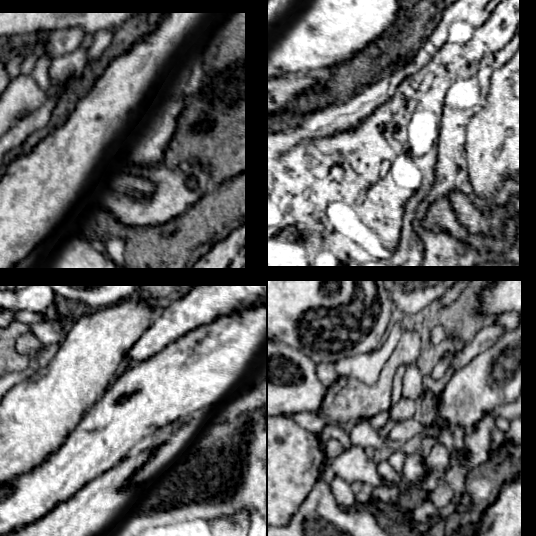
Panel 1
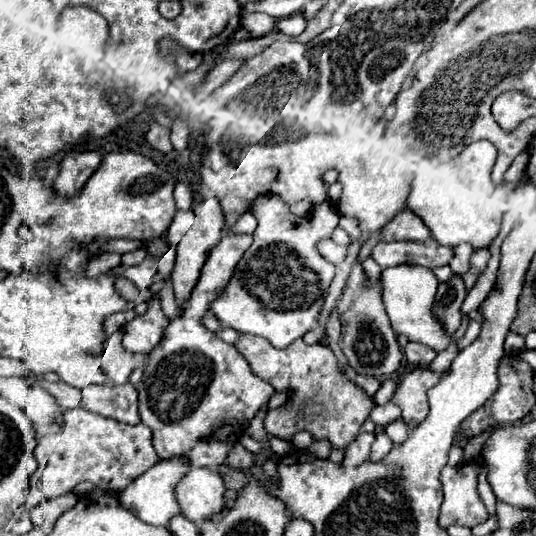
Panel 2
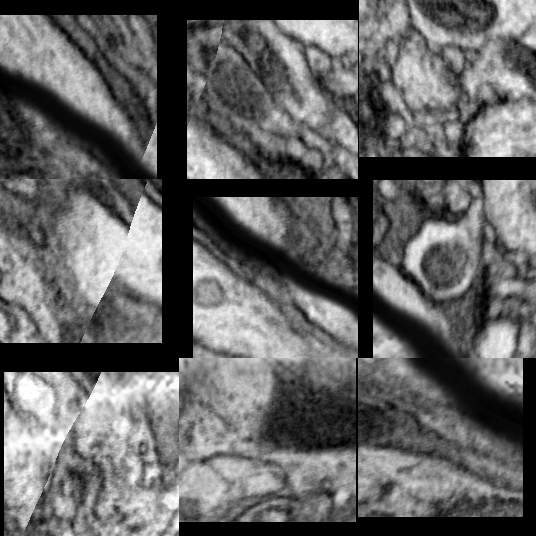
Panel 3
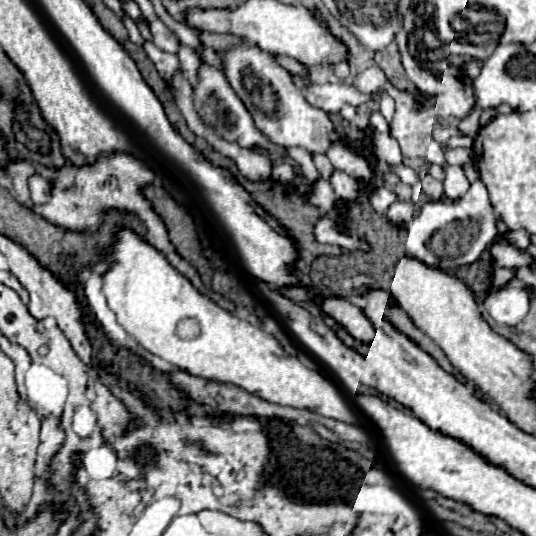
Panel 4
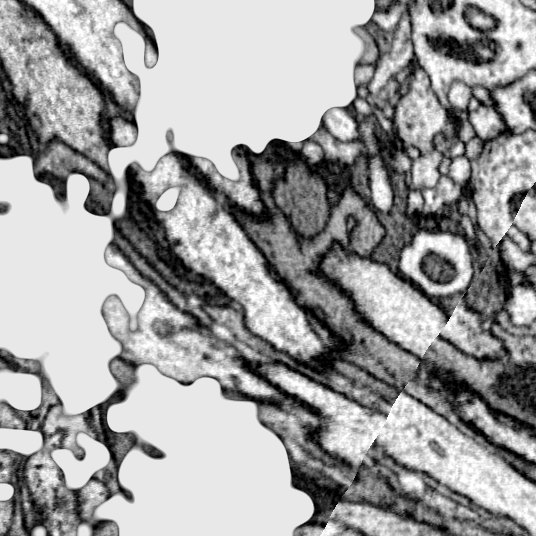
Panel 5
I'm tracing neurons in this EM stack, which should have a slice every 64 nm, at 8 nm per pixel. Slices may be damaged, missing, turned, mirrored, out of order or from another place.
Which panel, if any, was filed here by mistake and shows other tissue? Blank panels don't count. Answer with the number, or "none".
2

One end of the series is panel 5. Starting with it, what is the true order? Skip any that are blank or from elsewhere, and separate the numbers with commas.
5, 3, 4, 1

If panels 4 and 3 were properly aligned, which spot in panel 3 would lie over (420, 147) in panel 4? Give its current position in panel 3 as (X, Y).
(423, 96)

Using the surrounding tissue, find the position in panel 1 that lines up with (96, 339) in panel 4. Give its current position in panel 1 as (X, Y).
(414, 46)

